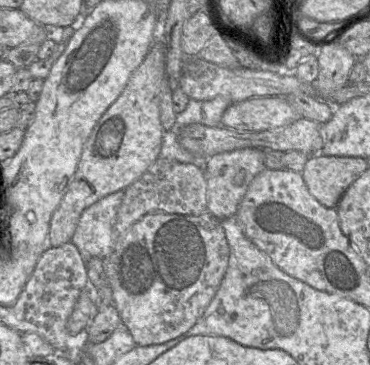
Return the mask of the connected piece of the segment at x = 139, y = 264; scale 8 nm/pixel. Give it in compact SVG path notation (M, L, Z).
M160 211L149 213L135 222L124 235L118 238L114 250L103 260L107 283L111 287L114 305L119 312L122 325L128 329L136 345L149 346L179 337L195 325L210 304L224 277L228 267L229 246L221 221L208 211L199 215L170 214Z

